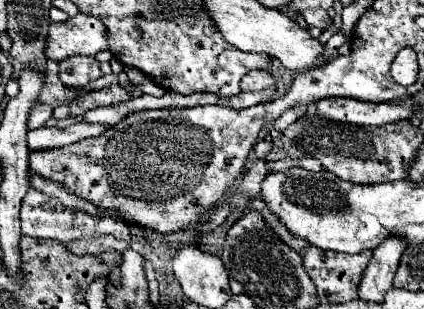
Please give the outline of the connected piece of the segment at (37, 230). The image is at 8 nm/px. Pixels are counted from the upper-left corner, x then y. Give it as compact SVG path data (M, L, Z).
M28 189L28 193L22 199L20 223L22 223L24 235L38 237L38 239L56 239L60 243L70 243L72 239L80 239L82 235L104 235L104 233L112 233L120 239L130 239L130 231L128 231L126 223L120 221L118 217L110 217L108 213L88 215L82 209L68 209L68 207L60 205L56 199L50 199L36 189Z

